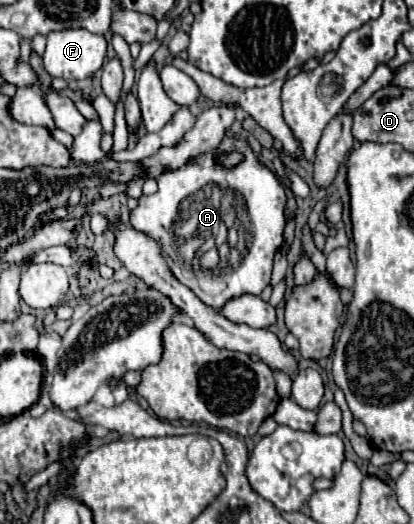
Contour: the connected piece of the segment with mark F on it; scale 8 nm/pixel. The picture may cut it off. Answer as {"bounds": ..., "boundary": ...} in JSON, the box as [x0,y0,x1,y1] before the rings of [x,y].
{"bounds":[42,29,106,79],"boundary":[[[64,29],[64,31],[48,33],[46,51],[42,55],[44,69],[52,77],[62,77],[62,79],[84,79],[92,75],[102,67],[104,57],[106,57],[106,39],[86,29]]]}

